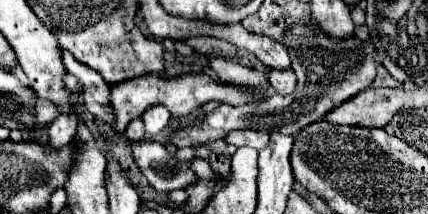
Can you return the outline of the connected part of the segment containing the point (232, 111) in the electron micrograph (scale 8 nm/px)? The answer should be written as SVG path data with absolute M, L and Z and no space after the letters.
M298 21L298 25L286 29L286 37L280 43L286 45L292 59L292 69L298 77L298 85L292 95L286 97L272 95L272 99L268 95L266 101L258 105L242 105L242 107L220 105L218 109L208 113L202 123L178 129L170 141L176 147L202 145L206 141L224 139L224 135L232 129L260 129L260 131L280 131L296 135L306 125L320 121L330 109L334 109L342 101L370 87L376 77L376 67L378 67L374 61L376 49L374 45L360 41L356 35L334 39L326 35L320 29L320 25L316 25L316 21L310 21L310 25L302 25L302 21Z

